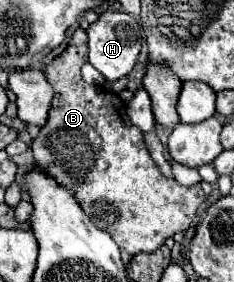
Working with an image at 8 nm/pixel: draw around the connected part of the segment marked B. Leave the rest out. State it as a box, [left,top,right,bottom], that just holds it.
[40,27,206,255]

